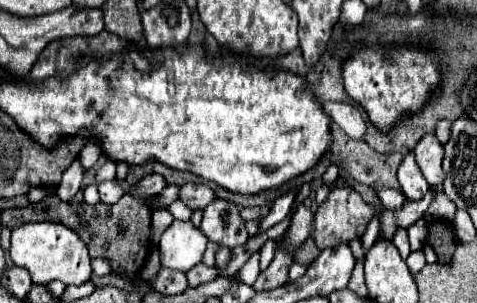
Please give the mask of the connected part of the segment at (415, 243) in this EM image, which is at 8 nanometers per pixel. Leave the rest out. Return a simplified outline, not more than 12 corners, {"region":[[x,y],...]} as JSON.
{"region":[[426,220],[407,229],[410,250],[421,250],[428,234]]}

